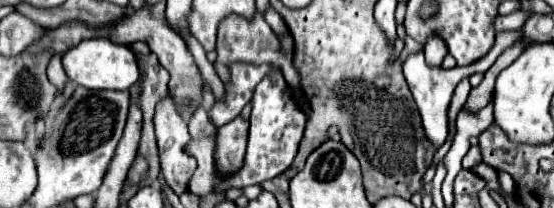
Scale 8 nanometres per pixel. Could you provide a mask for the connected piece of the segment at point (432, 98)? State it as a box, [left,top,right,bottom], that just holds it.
[403,29,523,147]

